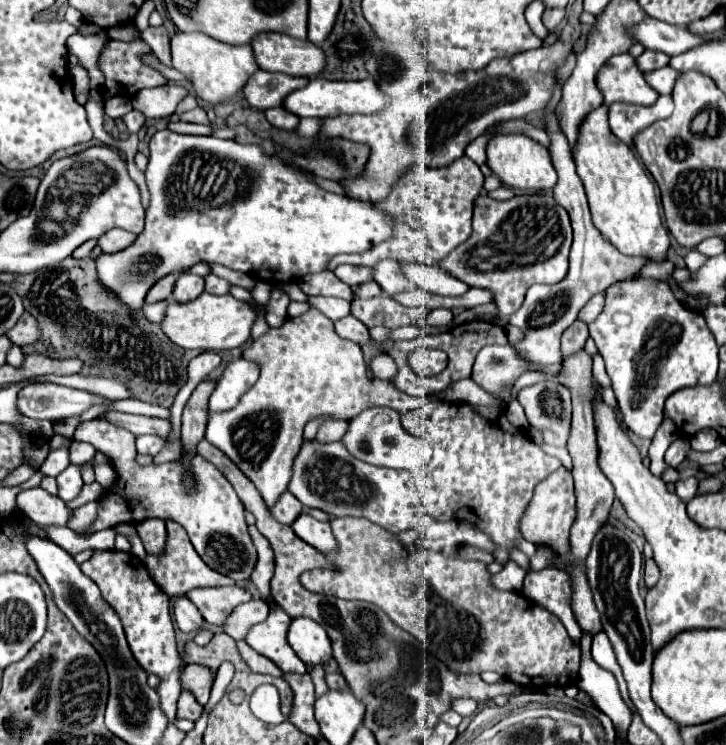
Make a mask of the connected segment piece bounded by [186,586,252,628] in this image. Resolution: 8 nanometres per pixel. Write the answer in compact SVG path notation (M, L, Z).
M220 586L220 588L196 588L186 594L202 612L204 620L212 626L222 626L234 608L248 602L252 596L240 586Z

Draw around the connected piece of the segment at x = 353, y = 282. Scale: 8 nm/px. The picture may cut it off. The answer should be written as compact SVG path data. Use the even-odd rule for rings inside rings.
M342 264L334 270L334 274L350 284L350 286L358 286L358 284L364 284L364 282L370 282L374 280L374 270L368 268L368 266L350 266L350 264Z

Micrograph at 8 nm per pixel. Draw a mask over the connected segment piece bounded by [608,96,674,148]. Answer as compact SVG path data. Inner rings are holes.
M660 96L660 100L654 104L654 108L644 108L636 104L612 104L608 118L610 118L610 130L630 148L634 148L634 138L644 128L654 124L656 120L668 118L674 110L672 96Z

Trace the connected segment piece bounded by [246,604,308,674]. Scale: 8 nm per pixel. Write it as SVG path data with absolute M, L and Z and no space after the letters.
M276 604L270 606L270 616L250 628L246 642L260 652L262 656L270 658L282 672L296 672L304 674L308 672L306 664L292 652L292 646L288 644L288 628L290 628L292 618L280 610Z

